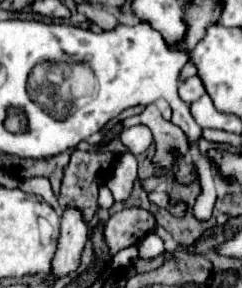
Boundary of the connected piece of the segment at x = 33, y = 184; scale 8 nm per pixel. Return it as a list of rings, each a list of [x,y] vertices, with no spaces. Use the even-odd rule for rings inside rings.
[[[27,178],[27,180],[21,180],[21,182],[19,182],[19,188],[21,188],[23,192],[31,192],[31,194],[41,196],[41,198],[43,198],[47,204],[51,204],[55,210],[59,208],[57,198],[55,198],[55,194],[53,194],[51,184],[49,184],[47,178]]]

